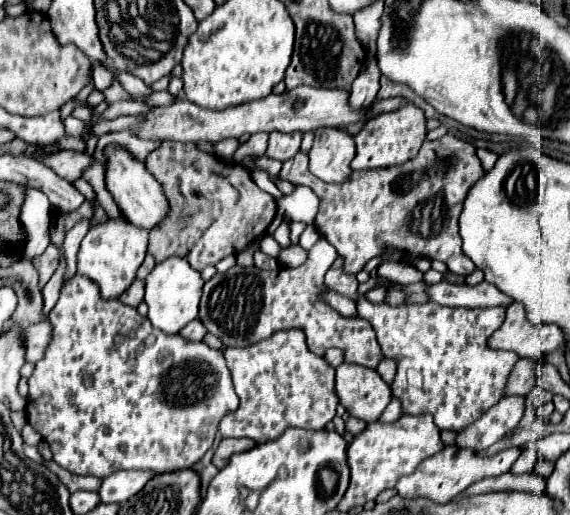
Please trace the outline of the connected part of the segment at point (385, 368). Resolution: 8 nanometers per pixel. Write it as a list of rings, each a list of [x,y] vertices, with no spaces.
[[[384,358],[384,360],[380,362],[380,366],[378,366],[376,372],[378,372],[378,374],[382,376],[382,380],[390,386],[392,380],[394,380],[394,374],[396,374],[396,366],[394,366],[394,362],[392,362],[390,358]]]

